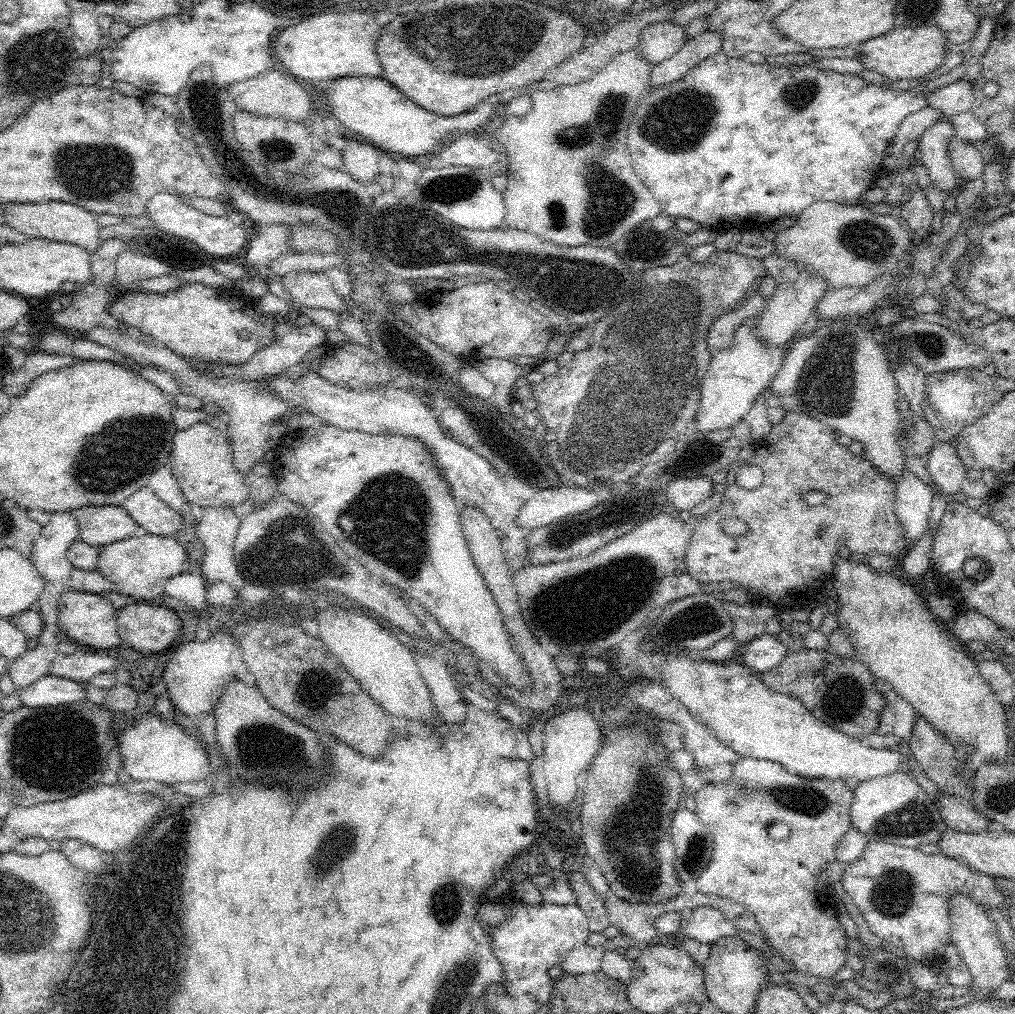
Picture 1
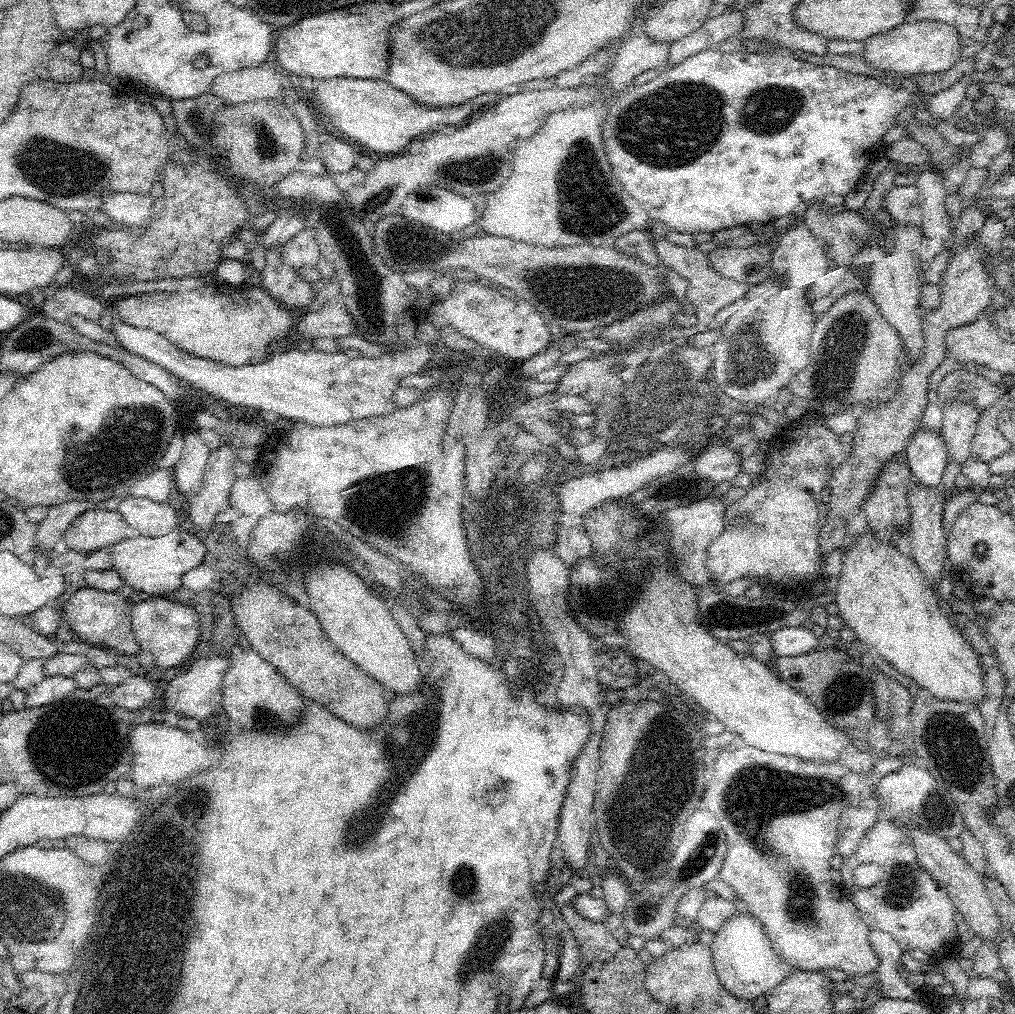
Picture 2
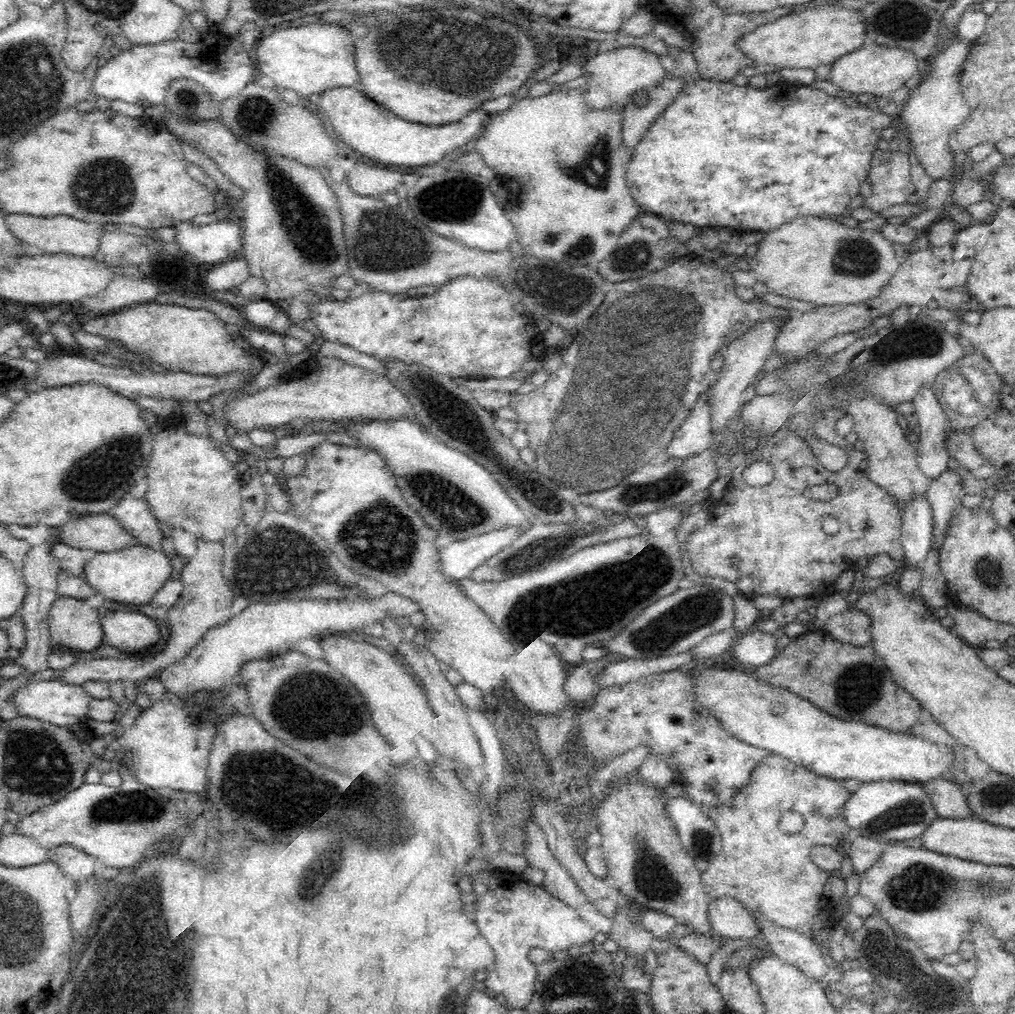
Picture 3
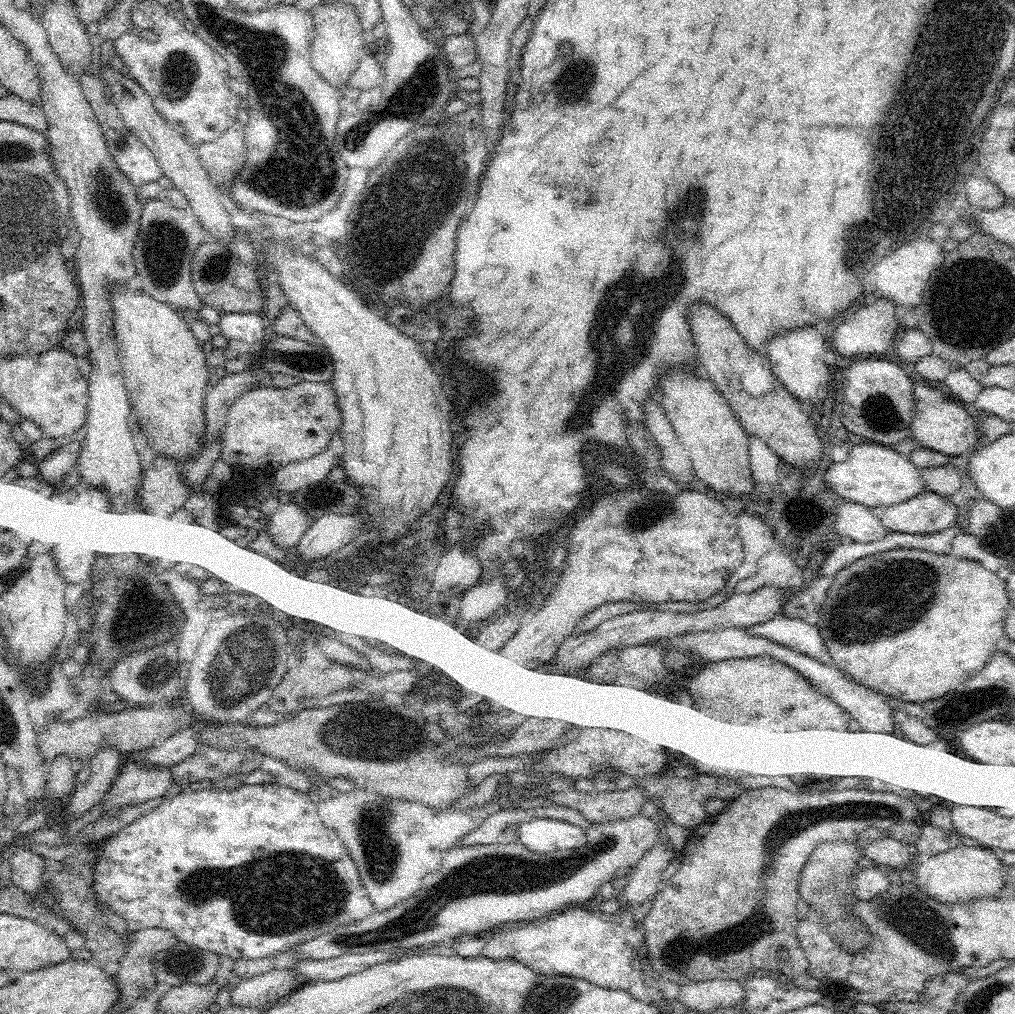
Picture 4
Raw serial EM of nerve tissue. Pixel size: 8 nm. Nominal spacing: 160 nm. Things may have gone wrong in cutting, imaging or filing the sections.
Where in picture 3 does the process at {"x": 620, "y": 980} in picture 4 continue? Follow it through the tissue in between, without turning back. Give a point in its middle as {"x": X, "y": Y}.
{"x": 370, "y": 128}

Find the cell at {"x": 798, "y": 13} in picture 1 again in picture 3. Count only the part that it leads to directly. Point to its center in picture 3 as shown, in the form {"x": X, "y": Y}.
{"x": 809, "y": 39}

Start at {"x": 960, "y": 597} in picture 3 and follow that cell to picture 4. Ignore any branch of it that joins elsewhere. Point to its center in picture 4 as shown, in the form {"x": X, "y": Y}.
{"x": 47, "y": 388}

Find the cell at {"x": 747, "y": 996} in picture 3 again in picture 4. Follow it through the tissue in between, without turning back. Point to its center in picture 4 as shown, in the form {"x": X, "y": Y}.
{"x": 338, "y": 45}

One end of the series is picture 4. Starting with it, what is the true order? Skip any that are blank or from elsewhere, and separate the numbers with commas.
4, 2, 1, 3

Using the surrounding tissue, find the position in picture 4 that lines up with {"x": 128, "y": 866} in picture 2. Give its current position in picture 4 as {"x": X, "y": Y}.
{"x": 942, "y": 167}

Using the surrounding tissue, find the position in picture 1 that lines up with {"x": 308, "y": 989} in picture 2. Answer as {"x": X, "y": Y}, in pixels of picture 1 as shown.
{"x": 297, "y": 993}

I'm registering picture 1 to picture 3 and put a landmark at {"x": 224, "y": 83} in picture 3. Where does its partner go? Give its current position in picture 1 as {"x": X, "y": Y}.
{"x": 234, "y": 74}

